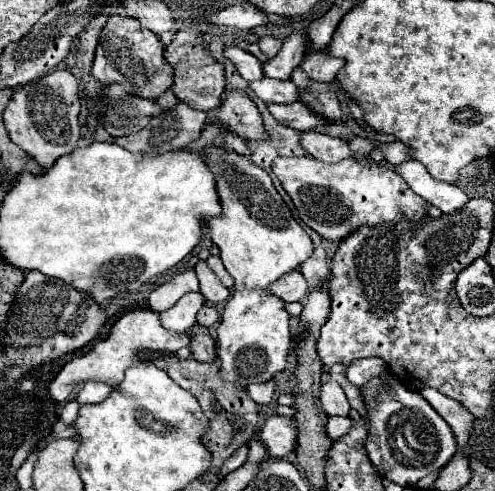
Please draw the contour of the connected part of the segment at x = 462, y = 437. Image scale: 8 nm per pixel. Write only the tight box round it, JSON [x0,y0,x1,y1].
[420,388,476,448]

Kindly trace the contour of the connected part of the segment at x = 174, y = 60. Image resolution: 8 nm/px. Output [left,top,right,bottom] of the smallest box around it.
[166,20,226,112]

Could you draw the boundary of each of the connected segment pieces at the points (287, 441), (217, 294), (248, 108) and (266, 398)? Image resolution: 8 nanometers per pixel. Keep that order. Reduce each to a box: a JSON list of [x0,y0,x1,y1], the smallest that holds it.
[[258,414,298,458],[194,262,230,304],[218,90,266,140],[246,380,274,404]]

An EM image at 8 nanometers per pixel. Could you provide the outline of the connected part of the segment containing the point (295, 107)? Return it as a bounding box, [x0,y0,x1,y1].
[270,102,326,130]

